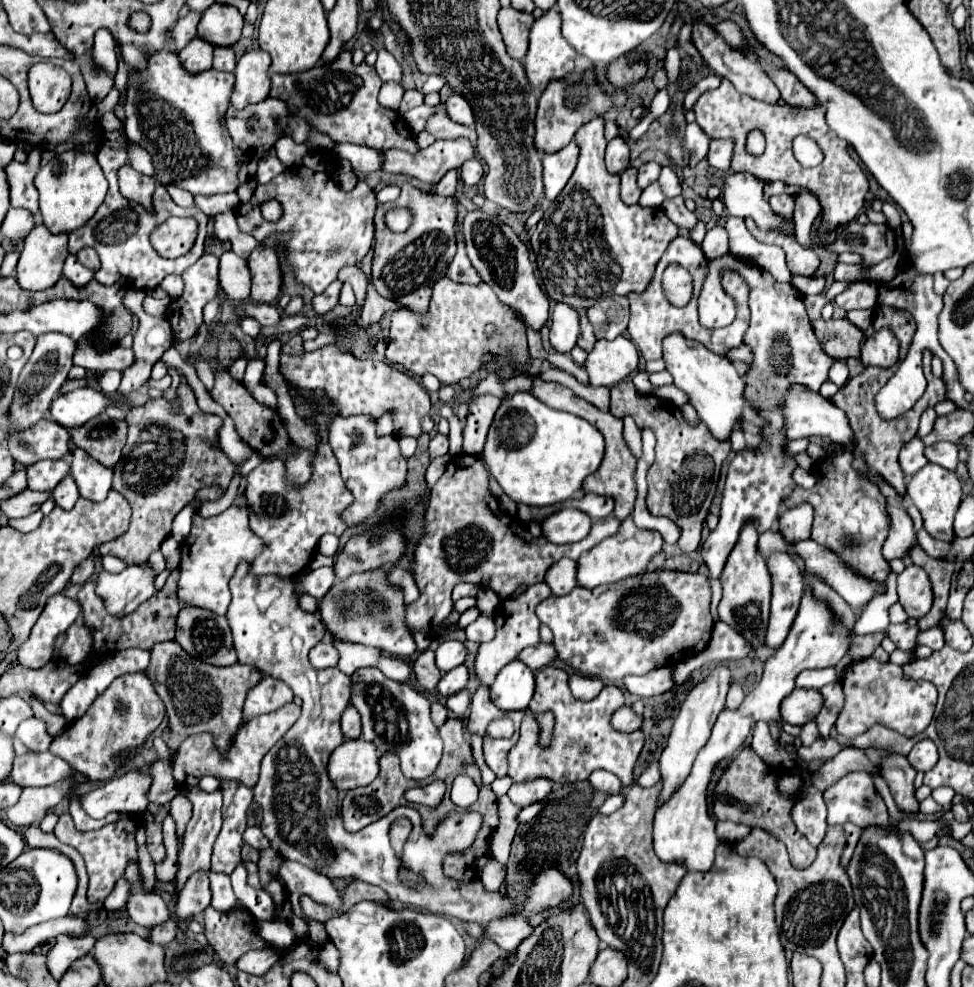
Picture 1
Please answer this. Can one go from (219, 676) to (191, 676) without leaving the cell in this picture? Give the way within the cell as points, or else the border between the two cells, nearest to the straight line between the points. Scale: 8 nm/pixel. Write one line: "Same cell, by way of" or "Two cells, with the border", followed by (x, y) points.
Same cell, by way of (205, 678)

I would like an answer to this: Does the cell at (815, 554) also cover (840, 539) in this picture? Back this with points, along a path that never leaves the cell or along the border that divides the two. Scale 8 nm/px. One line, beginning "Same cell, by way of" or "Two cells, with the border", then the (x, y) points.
Two cells, with the border (810, 538), (813, 541), (819, 542), (819, 545), (832, 550), (834, 554), (838, 554), (838, 558), (846, 566), (850, 566)

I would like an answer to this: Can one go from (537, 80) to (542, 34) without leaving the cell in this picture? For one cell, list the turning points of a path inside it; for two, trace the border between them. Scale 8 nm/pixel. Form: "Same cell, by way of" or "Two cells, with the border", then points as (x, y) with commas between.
Same cell, by way of (546, 65)

